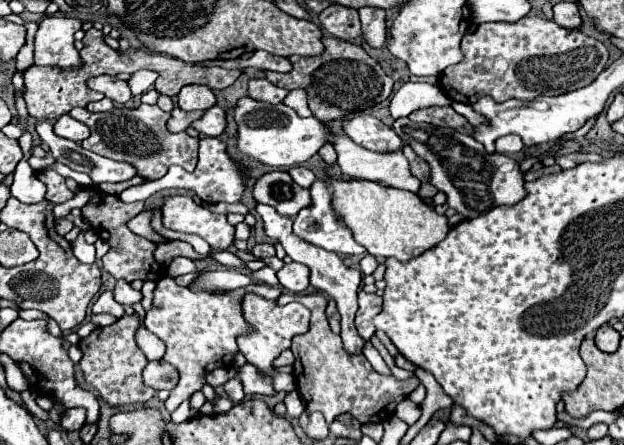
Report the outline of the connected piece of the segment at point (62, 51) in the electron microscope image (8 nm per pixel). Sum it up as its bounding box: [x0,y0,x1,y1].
[35,16,81,66]

